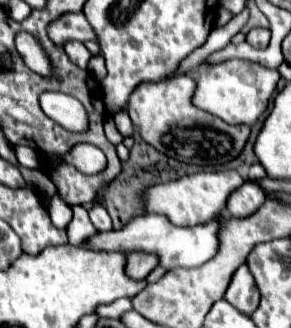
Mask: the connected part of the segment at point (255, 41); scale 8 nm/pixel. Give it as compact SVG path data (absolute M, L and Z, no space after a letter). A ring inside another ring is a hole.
M251 29L247 33L247 43L255 49L265 49L269 45L269 37L271 37L269 29Z

